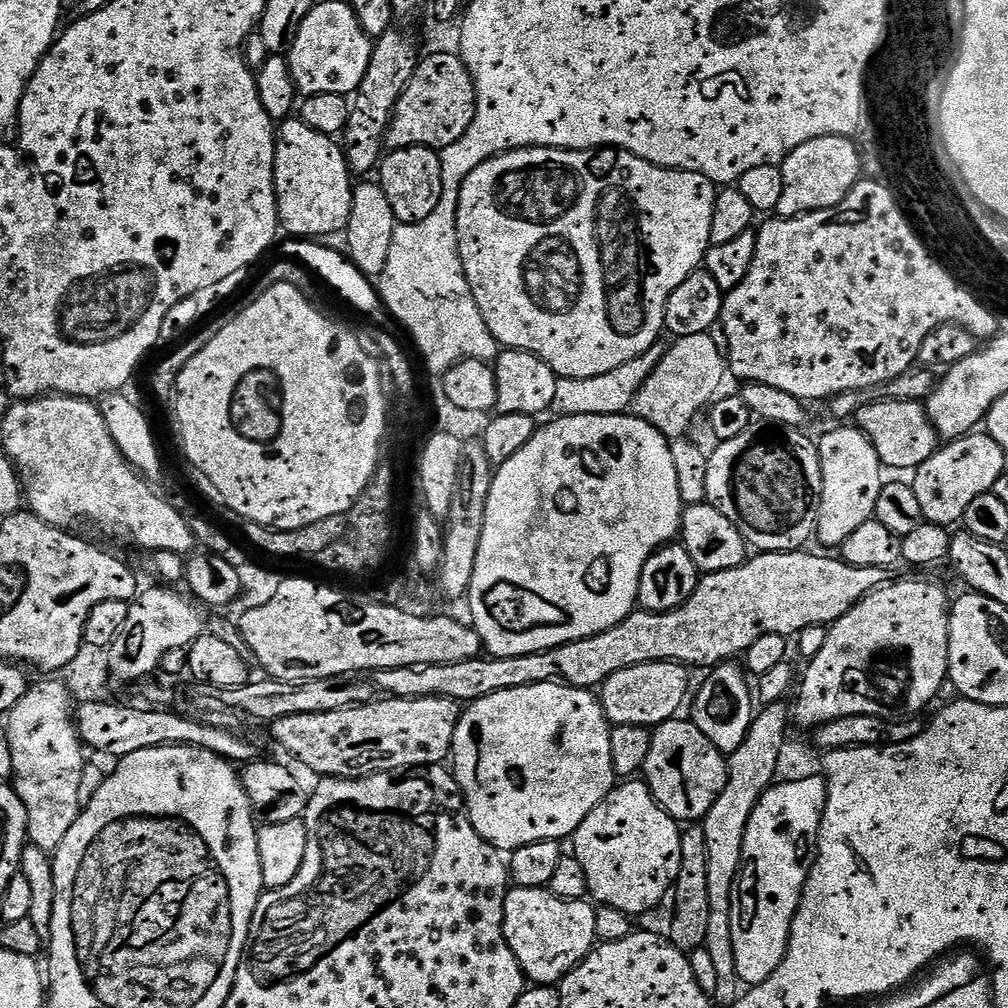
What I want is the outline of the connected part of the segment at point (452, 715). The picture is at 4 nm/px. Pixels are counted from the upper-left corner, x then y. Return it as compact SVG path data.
M423 696L413 700L397 700L395 698L380 698L371 704L359 704L353 708L330 710L322 714L290 714L290 718L278 718L271 721L272 736L293 756L301 760L312 772L317 772L320 778L355 778L358 776L372 776L376 772L400 772L401 770L415 770L430 764L444 764L449 759L452 750L452 739L462 715L461 701L451 700L446 696Z

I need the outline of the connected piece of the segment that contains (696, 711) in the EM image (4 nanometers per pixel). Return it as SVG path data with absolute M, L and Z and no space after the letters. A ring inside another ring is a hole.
M736 662L717 664L705 675L708 677L705 678L704 685L697 692L695 689L694 699L691 701L692 723L696 724L698 730L702 730L702 734L706 734L706 738L710 738L712 744L725 754L736 751L744 742L754 719L754 688L752 684L748 685L749 677L745 669L741 665L740 669L738 665Z

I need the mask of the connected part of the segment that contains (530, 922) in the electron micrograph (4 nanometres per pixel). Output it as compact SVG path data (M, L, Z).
M509 887L504 903L504 937L510 950L514 950L514 958L518 958L525 977L533 985L559 985L587 958L598 940L596 911L587 899L563 900L548 888Z

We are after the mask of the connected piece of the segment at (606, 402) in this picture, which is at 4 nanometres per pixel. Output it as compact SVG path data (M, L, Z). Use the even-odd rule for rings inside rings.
M657 346L644 352L638 358L618 366L618 370L610 370L606 374L598 374L598 378L561 378L558 391L554 393L554 408L560 416L619 416L627 413L635 405L640 388L664 356L665 349Z

